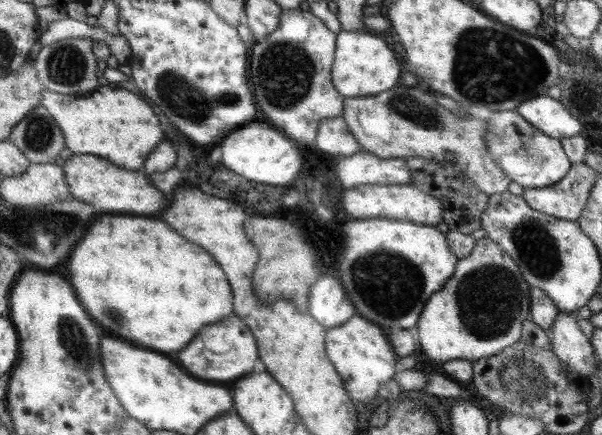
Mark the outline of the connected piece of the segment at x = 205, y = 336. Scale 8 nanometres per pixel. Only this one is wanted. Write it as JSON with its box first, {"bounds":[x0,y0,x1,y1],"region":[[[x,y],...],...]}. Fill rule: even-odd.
{"bounds":[178,315,258,381],"region":[[[228,315],[222,319],[222,323],[214,323],[214,327],[202,327],[198,335],[178,353],[178,361],[188,373],[192,373],[198,379],[208,381],[230,381],[236,377],[242,377],[244,373],[250,373],[254,363],[258,361],[256,343],[246,325],[236,319],[234,315]]]}

